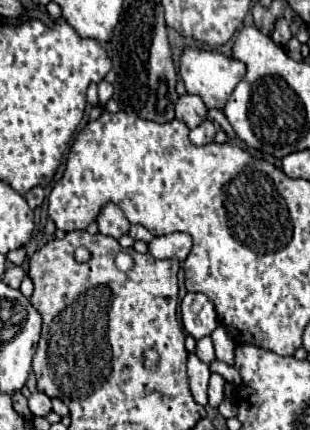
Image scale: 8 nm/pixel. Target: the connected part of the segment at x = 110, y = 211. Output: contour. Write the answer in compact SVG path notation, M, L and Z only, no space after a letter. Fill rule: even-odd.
M105 205L105 209L101 209L101 213L97 215L97 225L101 235L115 237L115 239L125 235L131 227L131 223L123 215L123 211L117 209L117 205Z

